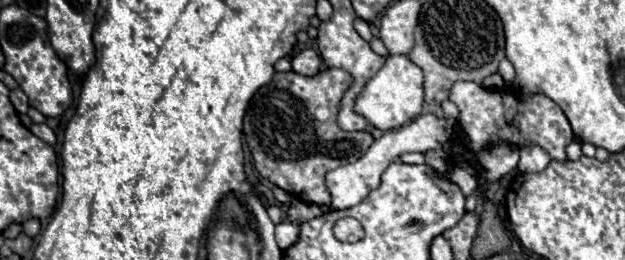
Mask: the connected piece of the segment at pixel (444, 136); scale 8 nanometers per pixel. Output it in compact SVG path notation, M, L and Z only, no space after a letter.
M431 114L419 116L417 120L413 120L411 124L403 126L399 130L385 132L379 140L375 140L369 146L369 150L357 162L345 164L341 168L335 168L333 172L327 172L325 186L329 188L329 196L331 196L329 210L345 210L345 208L357 206L373 188L379 186L381 174L395 158L399 158L405 152L427 152L433 148L441 148L443 144L447 144L453 138L453 132L455 132L453 126L445 118L435 118Z

